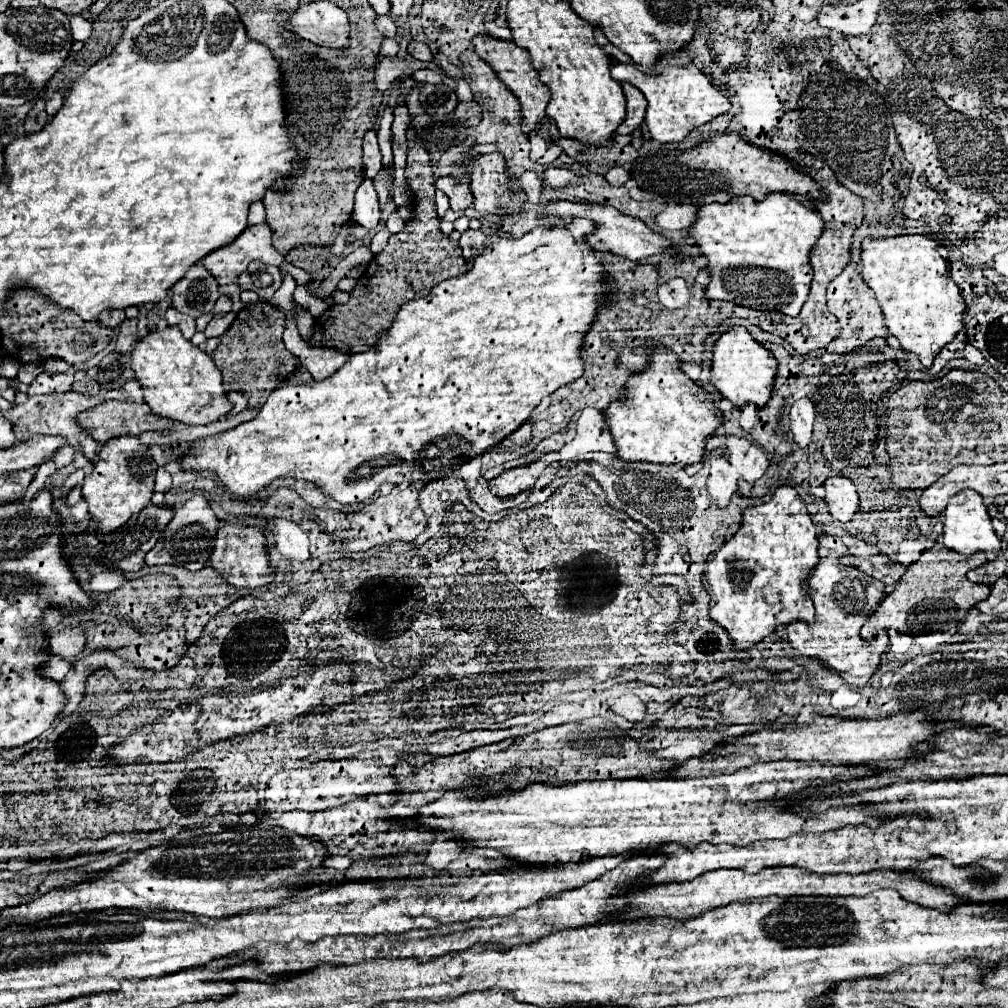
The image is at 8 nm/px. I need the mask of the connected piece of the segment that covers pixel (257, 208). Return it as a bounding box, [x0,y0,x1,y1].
[248,200,264,224]

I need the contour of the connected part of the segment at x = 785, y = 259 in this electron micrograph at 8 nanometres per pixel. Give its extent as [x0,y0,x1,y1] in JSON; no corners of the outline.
[688,192,824,316]

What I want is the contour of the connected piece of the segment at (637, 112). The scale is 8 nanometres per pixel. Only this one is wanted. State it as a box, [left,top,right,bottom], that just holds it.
[616,82,646,134]

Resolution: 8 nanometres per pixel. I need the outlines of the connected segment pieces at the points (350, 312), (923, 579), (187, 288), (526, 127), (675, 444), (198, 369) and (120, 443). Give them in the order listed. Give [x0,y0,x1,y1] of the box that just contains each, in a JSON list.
[[308,130,468,354],[860,548,990,640],[172,262,218,318],[472,36,548,134],[604,342,722,464],[130,326,232,424],[82,436,158,536]]

